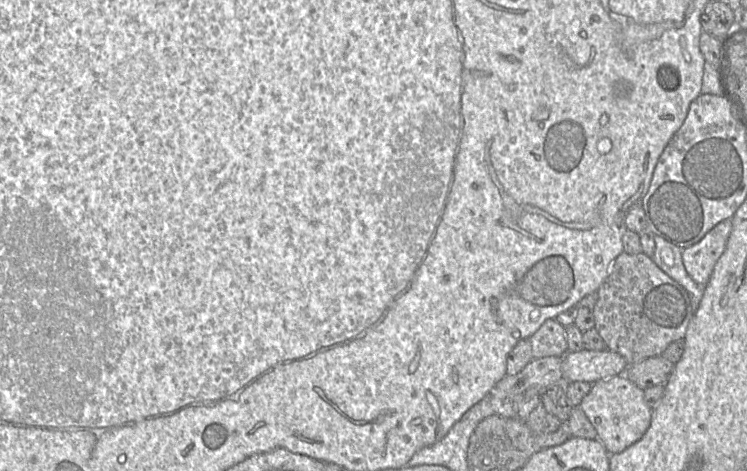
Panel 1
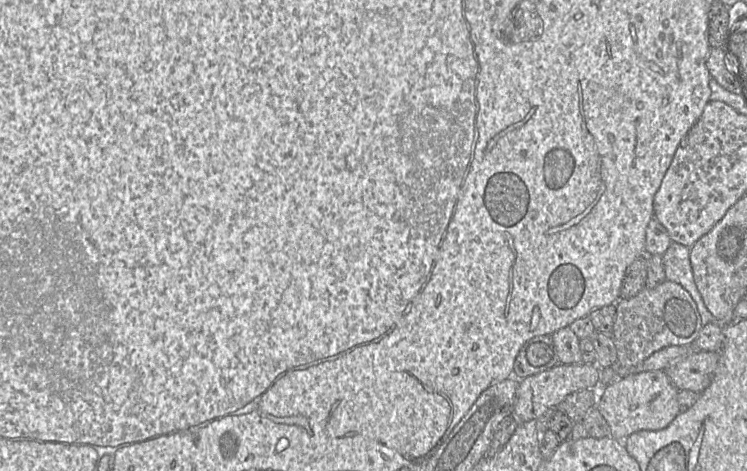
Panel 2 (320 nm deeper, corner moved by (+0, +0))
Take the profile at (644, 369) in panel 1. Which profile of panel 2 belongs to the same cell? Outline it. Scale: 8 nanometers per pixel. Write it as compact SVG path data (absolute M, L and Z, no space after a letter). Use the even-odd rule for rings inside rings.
M694 351L665 373L678 390L701 393L710 385L718 360L719 352Z

